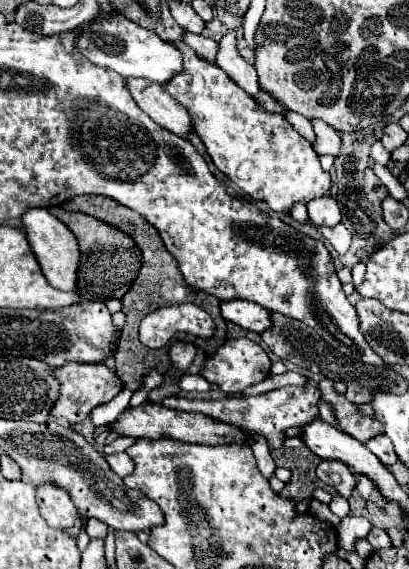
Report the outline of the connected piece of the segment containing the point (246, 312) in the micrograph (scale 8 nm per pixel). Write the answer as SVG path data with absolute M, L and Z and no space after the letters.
M245 300L221 302L221 314L227 322L233 322L245 330L261 332L269 328L269 310Z

